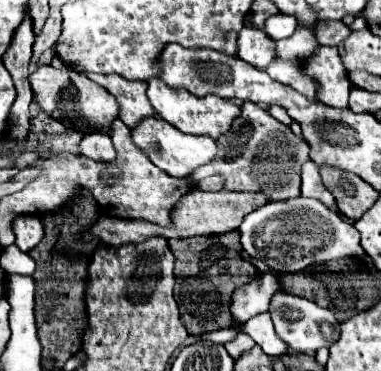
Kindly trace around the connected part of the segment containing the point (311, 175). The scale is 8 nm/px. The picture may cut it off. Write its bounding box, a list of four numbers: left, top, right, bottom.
[302,162,336,210]

